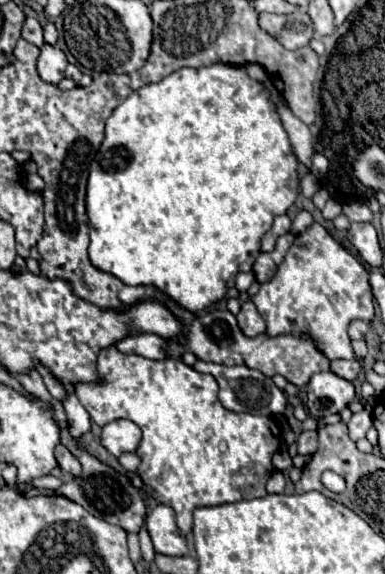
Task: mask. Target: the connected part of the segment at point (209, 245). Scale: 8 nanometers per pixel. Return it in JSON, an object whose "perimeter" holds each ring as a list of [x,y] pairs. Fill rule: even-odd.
{"perimeter":[[[213,63],[199,69],[183,67],[157,83],[149,83],[137,91],[133,91],[107,119],[105,139],[97,157],[91,163],[89,183],[87,183],[87,215],[91,225],[91,243],[89,243],[89,259],[91,263],[119,277],[127,285],[153,285],[165,291],[171,299],[175,299],[181,307],[189,311],[201,311],[207,305],[223,299],[231,287],[235,287],[235,277],[241,271],[251,271],[255,259],[261,253],[261,239],[271,229],[275,215],[283,215],[299,195],[299,175],[297,175],[297,157],[289,143],[289,137],[281,125],[281,117],[277,111],[279,93],[275,89],[267,89],[261,81],[255,81],[247,75],[245,67]]]}

